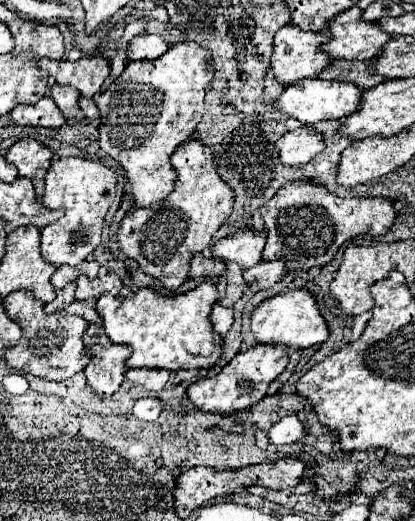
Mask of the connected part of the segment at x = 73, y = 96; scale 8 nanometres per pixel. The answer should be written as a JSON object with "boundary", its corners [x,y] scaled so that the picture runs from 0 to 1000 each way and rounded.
{"boundary":[[[130,159],[120,167],[120,186],[135,194],[135,202],[149,209],[149,217],[159,221],[159,228],[183,228],[193,232],[202,225],[198,209],[188,205],[188,190],[193,190],[193,179],[188,171],[178,167],[164,167],[164,163],[140,163]]]}

